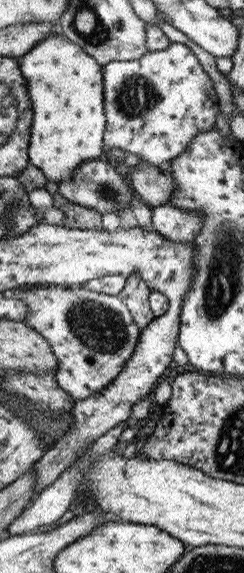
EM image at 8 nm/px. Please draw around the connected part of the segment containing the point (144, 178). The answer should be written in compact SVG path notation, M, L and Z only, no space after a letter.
M168 163L143 164L130 168L127 178L136 196L151 207L170 205L170 195L176 190Z

